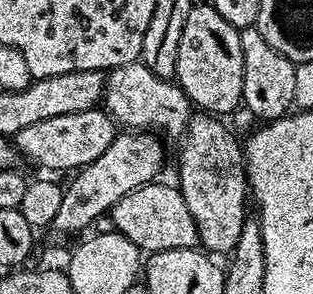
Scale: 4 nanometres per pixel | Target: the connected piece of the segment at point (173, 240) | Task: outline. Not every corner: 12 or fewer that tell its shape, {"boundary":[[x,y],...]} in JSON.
{"boundary":[[147,183],[111,209],[140,251],[196,249],[184,196]]}

